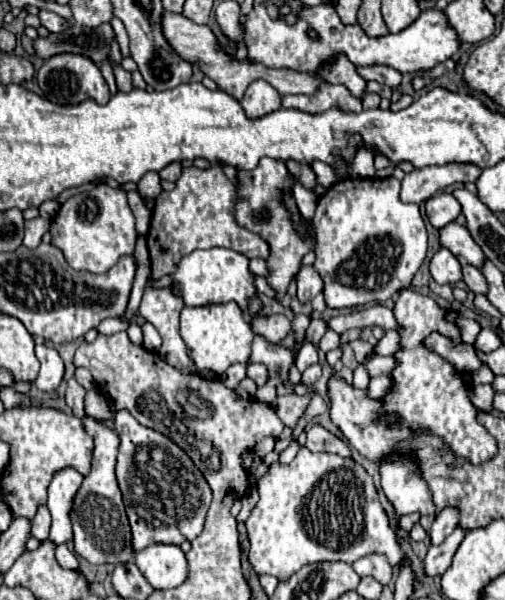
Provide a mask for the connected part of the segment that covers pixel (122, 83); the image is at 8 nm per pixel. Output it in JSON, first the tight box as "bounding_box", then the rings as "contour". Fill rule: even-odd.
{"bounding_box":[112,64,132,92],"contour":[[[112,64],[112,70],[114,70],[114,76],[116,76],[118,90],[120,90],[120,92],[130,92],[130,90],[132,90],[132,78],[130,78],[130,72],[126,72],[120,64]]]}

